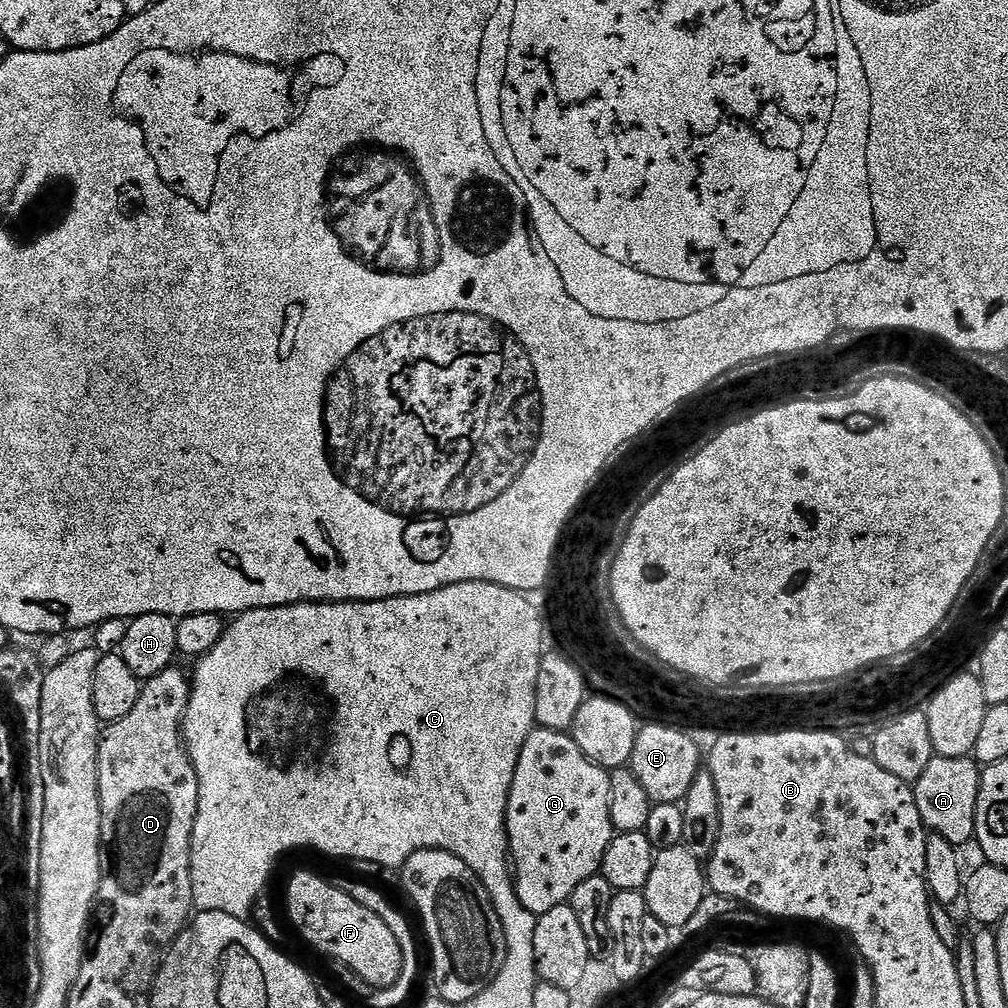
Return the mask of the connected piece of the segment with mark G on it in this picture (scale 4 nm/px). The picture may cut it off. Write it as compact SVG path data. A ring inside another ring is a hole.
M535 727L532 733L526 738L522 746L522 754L518 758L518 766L514 770L514 782L510 786L510 796L508 798L508 809L504 819L504 827L508 834L508 850L510 853L511 863L514 865L514 881L516 884L516 893L526 906L536 917L546 914L546 910L554 910L554 906L567 904L572 899L574 889L581 882L586 882L586 878L597 875L600 871L600 863L606 854L606 846L610 846L614 829L612 819L610 818L610 772L609 769L598 766L582 750L578 750L578 742L572 740L568 732L555 732L549 728Z

